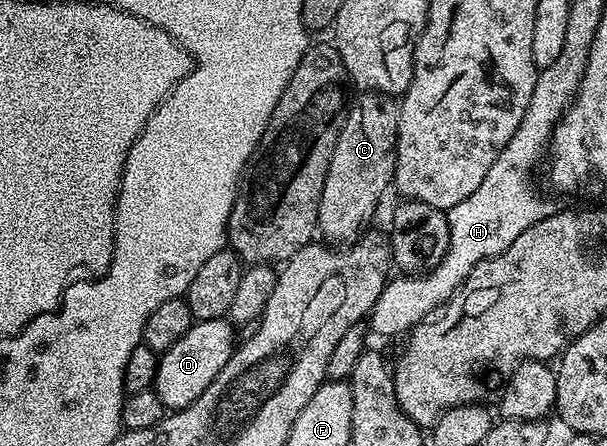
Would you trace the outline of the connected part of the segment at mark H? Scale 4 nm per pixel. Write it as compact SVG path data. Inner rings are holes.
M568 31L556 63L539 72L536 87L532 87L528 111L524 111L524 119L516 135L508 139L508 147L504 147L496 163L488 167L484 183L480 183L480 187L476 187L468 199L456 203L446 213L446 222L450 225L450 245L442 260L425 275L402 275L399 276L399 281L391 280L382 289L380 299L376 299L368 314L368 329L373 336L375 333L378 337L401 338L415 325L423 324L431 314L441 310L455 296L456 290L464 283L472 267L476 267L476 263L508 251L508 247L512 247L512 243L516 243L516 239L520 239L528 227L556 212L556 205L548 198L541 197L536 190L530 189L530 176L533 175L538 160L547 156L558 118L566 112L567 105L578 92L578 83L586 70L589 54L590 45L578 43L576 37L572 37Z

